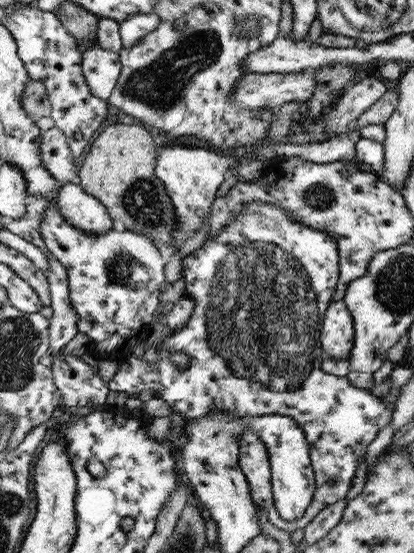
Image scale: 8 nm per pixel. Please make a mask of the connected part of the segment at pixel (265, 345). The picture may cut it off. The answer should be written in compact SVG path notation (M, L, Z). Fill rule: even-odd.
M243 202L243 205L245 208L241 208L240 211L235 212L235 216L233 216L231 222L229 222L229 226L225 226L225 230L223 230L221 234L208 236L200 248L182 258L182 278L184 278L186 284L185 295L194 297L197 302L193 316L189 318L186 327L178 332L172 331L168 343L166 343L162 349L156 350L158 362L141 360L137 354L131 358L125 357L122 361L118 362L118 372L116 372L116 375L114 375L114 378L110 380L107 386L110 391L126 393L130 398L138 398L142 391L152 390L154 392L154 398L162 398L174 411L181 412L180 414L185 417L184 420L186 423L194 422L194 420L198 420L198 418L204 418L206 414L212 414L212 411L215 412L214 414L218 414L218 411L226 411L226 414L232 414L232 416L236 416L236 418L258 418L279 415L292 418L292 420L296 421L296 425L298 425L304 432L304 435L306 435L309 446L309 457L311 458L313 473L315 474L314 497L312 497L310 506L306 509L304 516L296 522L288 521L284 512L280 511L276 506L276 488L272 484L272 459L269 456L269 449L265 441L258 437L258 435L246 431L238 437L239 445L241 446L241 448L239 448L239 465L251 484L250 496L252 496L252 500L265 510L268 520L270 520L274 526L277 526L280 530L291 533L294 532L294 530L304 529L321 510L346 498L348 490L350 490L351 480L356 476L359 458L366 454L366 447L376 438L379 431L389 424L396 404L386 406L384 396L377 398L369 390L354 388L354 386L350 384L347 376L328 376L321 370L321 362L324 360L325 355L320 346L320 329L322 328L322 321L326 309L336 294L339 279L339 250L335 238L330 236L326 231L314 230L304 224L300 224L295 218L291 218L291 216L285 214L281 208L269 202ZM176 351L184 351L186 355L190 355L190 358L192 358L192 360L190 360L190 366L188 366L186 370L180 370L180 368L170 360L170 355Z

